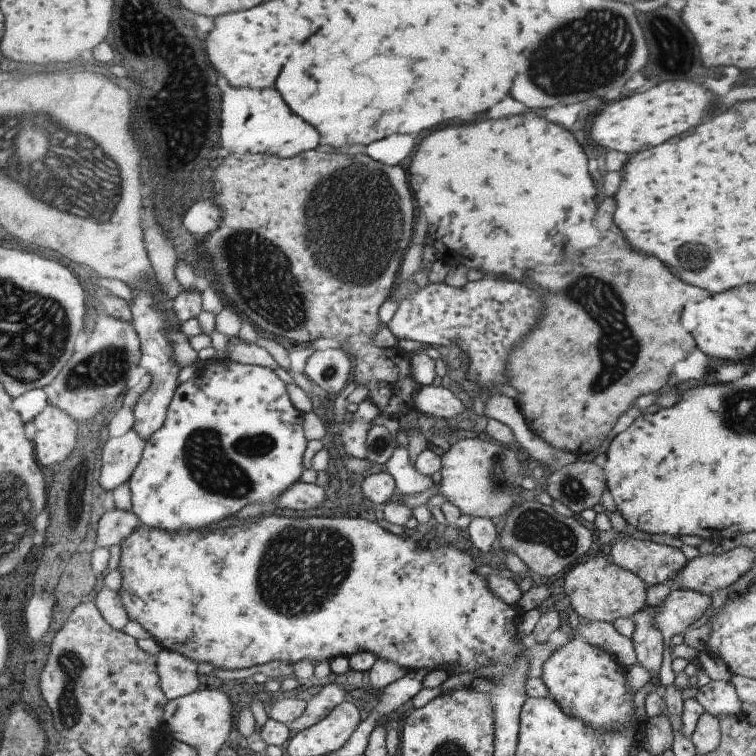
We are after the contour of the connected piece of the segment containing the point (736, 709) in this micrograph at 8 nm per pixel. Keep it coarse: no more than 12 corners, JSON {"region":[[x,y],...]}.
{"region":[[711,681],[695,697],[715,718],[740,714],[730,681]]}

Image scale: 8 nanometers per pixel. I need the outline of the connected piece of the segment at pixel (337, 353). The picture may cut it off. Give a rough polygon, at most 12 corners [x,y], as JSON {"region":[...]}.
{"region":[[341,348],[315,351],[305,374],[331,394],[352,380],[354,360]]}

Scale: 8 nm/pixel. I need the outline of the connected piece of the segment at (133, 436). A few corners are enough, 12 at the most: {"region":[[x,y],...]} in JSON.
{"region":[[135,430],[109,438],[94,479],[104,491],[129,482],[146,440]]}

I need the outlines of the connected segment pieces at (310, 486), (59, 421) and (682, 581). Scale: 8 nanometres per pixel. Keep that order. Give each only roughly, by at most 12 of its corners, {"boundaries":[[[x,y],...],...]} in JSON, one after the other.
{"boundaries":[[[297,481],[274,500],[289,510],[322,510],[325,490]],[[49,404],[33,422],[37,460],[67,460],[79,442],[76,420]],[[753,550],[699,555],[674,578],[713,593],[753,566]]]}

